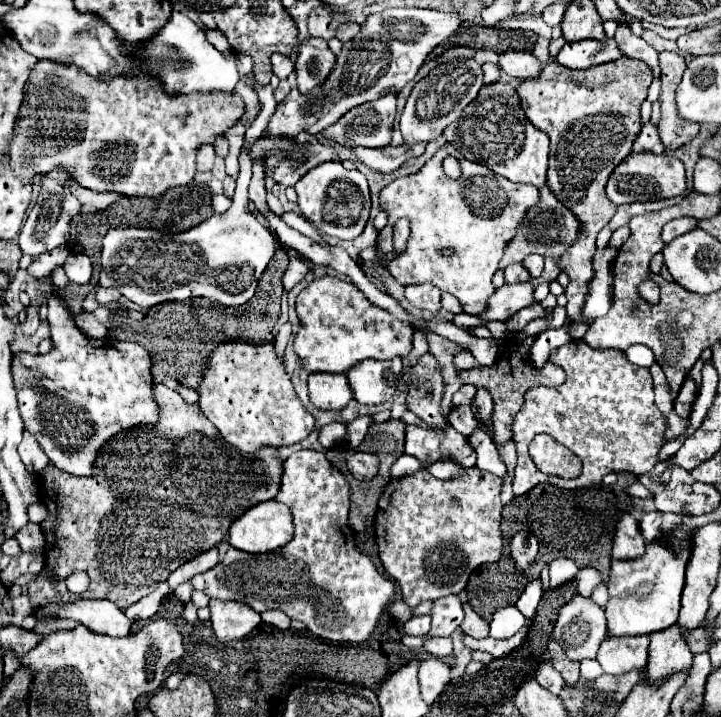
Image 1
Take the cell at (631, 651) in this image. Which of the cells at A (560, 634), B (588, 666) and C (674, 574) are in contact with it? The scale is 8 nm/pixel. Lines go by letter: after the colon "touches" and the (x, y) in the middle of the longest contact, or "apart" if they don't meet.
A: touches (599, 646)
B: touches (600, 665)
C: touches (628, 636)

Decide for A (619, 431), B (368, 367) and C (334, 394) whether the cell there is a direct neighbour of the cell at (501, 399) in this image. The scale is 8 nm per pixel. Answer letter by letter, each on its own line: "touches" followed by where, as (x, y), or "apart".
A: touches (537, 386)
B: apart
C: apart

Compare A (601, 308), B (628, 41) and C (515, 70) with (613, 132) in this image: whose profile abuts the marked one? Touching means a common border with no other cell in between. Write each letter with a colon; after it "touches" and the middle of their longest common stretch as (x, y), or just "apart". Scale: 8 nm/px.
A: touches (588, 285)
B: touches (643, 61)
C: touches (536, 78)

